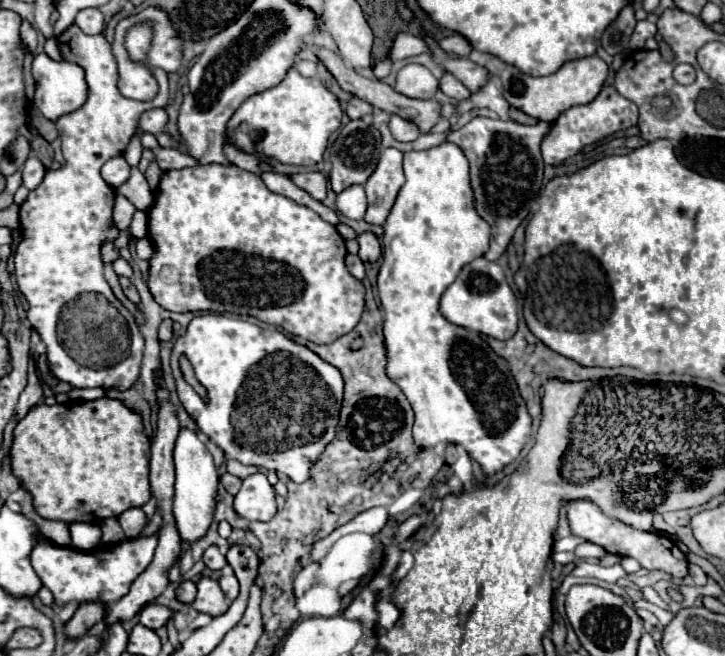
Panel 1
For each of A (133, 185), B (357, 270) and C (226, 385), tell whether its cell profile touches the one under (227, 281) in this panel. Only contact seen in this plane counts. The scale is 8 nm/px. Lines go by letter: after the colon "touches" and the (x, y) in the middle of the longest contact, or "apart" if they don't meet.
A: touches (153, 202)
B: touches (349, 270)
C: touches (255, 318)

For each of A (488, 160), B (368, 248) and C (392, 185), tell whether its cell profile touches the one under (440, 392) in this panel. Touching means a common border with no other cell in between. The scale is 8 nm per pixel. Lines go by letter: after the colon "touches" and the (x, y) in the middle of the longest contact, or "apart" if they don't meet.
A: touches (473, 193)
B: touches (382, 249)
C: touches (399, 189)

